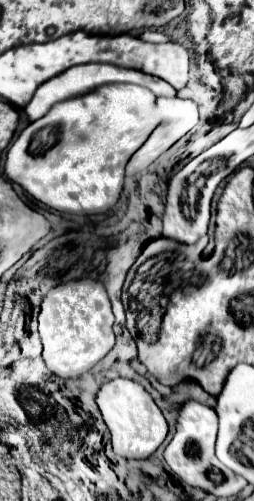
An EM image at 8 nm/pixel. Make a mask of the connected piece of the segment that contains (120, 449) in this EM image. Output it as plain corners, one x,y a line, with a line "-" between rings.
114,378
106,382
96,396
102,418
112,434
112,448
122,458
150,458
168,434
168,424
154,404
152,396
134,380

